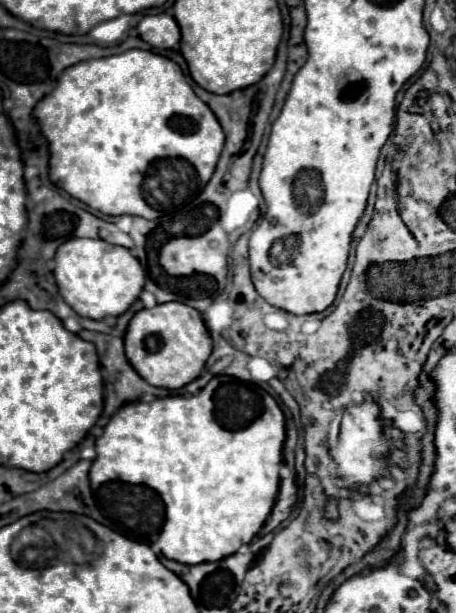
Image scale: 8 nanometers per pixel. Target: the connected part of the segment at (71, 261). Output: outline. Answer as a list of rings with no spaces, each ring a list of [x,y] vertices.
[[[72,237],[56,251],[54,277],[62,299],[88,319],[104,319],[122,315],[140,295],[144,287],[144,269],[128,249],[110,245],[102,239]]]

